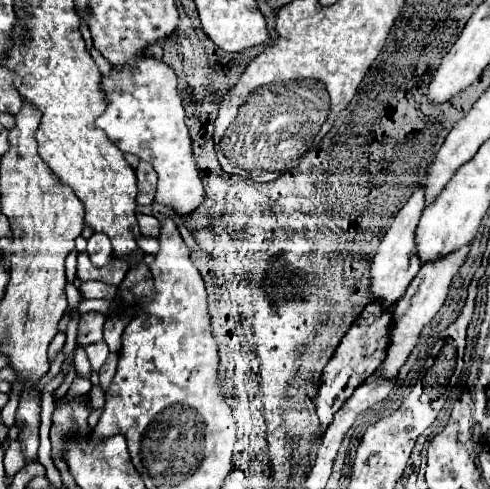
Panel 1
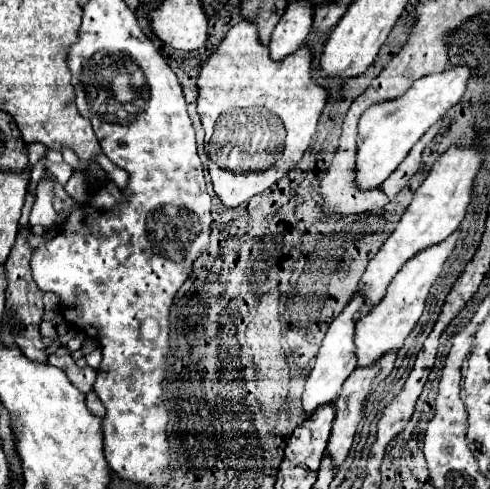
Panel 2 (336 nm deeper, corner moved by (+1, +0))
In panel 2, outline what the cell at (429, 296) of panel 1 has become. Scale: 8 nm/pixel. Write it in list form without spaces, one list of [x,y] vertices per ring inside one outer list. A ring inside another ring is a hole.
[[[393,351],[393,353],[387,353],[385,357],[381,357],[381,361],[375,361],[375,363],[369,365],[369,367],[357,367],[357,369],[347,377],[339,399],[335,401],[335,405],[337,405],[337,415],[335,415],[333,429],[331,429],[331,439],[329,439],[329,445],[327,445],[327,455],[333,457],[335,469],[343,465],[343,461],[345,461],[349,449],[351,449],[353,435],[355,435],[355,431],[357,431],[359,421],[363,419],[363,401],[365,401],[365,397],[391,373],[393,363],[395,363],[395,351]]]

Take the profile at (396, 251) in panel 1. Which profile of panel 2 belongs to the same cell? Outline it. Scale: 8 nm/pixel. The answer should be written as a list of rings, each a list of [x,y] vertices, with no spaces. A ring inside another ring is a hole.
[[[359,291],[359,293],[355,293],[351,297],[351,301],[347,303],[347,307],[341,311],[341,315],[337,315],[333,319],[333,323],[329,325],[327,335],[323,339],[323,345],[321,345],[321,349],[317,353],[315,367],[309,373],[309,379],[305,383],[305,393],[303,393],[303,411],[305,411],[305,415],[311,415],[319,405],[335,401],[339,397],[339,393],[341,393],[343,381],[357,367],[357,357],[353,353],[353,349],[357,349],[357,347],[353,345],[353,333],[355,333],[355,327],[357,327],[355,315],[359,313],[361,305],[365,305],[365,299],[363,299],[363,293]]]

